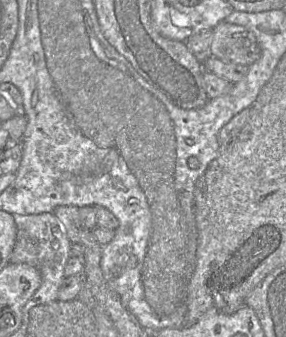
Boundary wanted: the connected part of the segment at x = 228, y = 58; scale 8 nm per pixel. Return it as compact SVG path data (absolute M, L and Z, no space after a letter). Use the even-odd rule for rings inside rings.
M221 22L213 30L209 53L226 63L249 66L261 55L255 35L243 26Z

